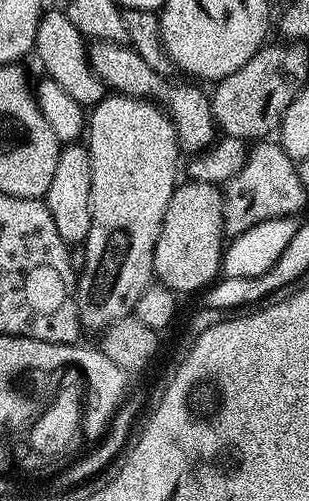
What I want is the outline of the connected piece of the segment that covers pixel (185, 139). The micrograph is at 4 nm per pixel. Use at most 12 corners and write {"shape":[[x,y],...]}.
{"shape":[[88,45],[106,89],[164,108],[186,153],[214,143],[210,97],[131,46]]}

